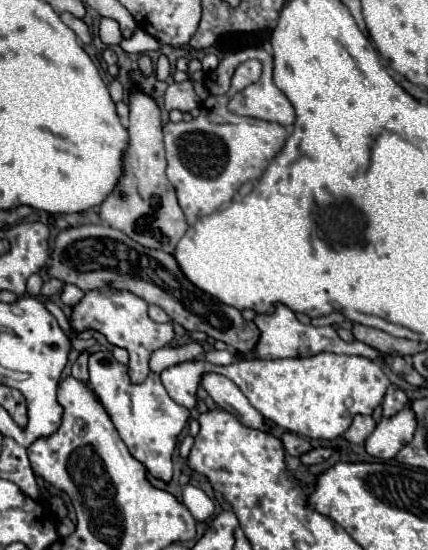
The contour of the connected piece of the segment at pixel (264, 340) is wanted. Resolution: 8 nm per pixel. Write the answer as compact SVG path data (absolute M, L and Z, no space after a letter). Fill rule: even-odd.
M276 304L274 306L274 314L264 316L258 314L254 318L254 324L260 330L260 340L256 342L254 348L254 356L260 360L278 360L278 358L304 358L304 356L316 356L320 352L334 352L334 354L358 354L358 356L366 356L370 360L376 360L380 364L384 364L384 358L380 352L376 352L372 346L364 344L364 342L344 342L336 330L332 326L312 326L312 324L302 324L296 314L284 306L284 304Z

